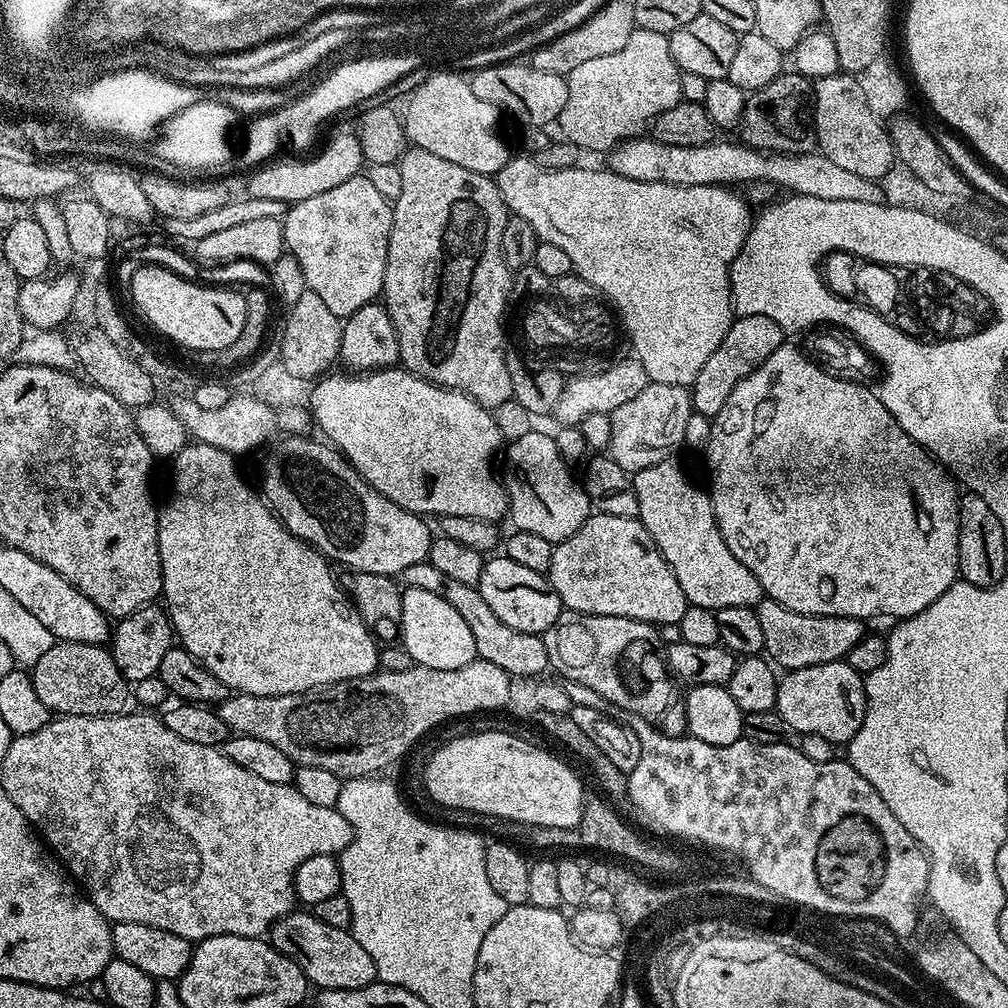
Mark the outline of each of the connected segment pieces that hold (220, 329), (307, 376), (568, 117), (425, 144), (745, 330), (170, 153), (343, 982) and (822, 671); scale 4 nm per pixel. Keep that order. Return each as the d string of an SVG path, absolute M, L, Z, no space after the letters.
M140 266L130 283L132 300L140 312L161 332L184 348L215 350L230 346L242 326L246 326L246 302L241 293L224 286L205 286L200 282L186 280L167 268Z
M308 289L302 292L298 300L290 305L288 312L290 312L288 322L280 338L279 361L290 376L294 376L294 378L298 378L303 382L313 381L320 375L323 375L329 369L327 367L332 362L334 364L337 361L341 348L343 323L338 316L333 314L332 310L327 309L326 302L318 297L318 294L314 294L313 291Z
M637 28L622 50L582 62L567 76L566 106L558 121L563 139L585 153L604 154L625 140L643 137L657 116L681 103L681 75L670 54L668 36Z
M440 70L437 76L424 80L408 96L408 105L402 108L405 137L415 147L430 150L446 162L466 166L483 176L495 177L508 165L510 153L496 129L501 113L490 102L474 95L471 83L452 70Z
M750 314L749 316L736 316L732 321L730 330L726 330L726 338L722 338L718 350L706 358L702 370L698 370L698 378L690 386L692 394L692 410L706 417L718 415L722 406L726 406L726 398L742 382L742 378L750 375L778 346L786 343L786 333L774 318L766 318L766 314Z
M216 100L204 101L190 105L176 112L170 119L161 124L161 134L153 139L148 147L136 142L124 143L124 156L114 156L110 160L114 164L125 164L127 167L146 166L145 169L161 174L179 177L180 172L192 170L210 170L226 165L235 156L236 164L242 166L246 160L251 128L242 123L232 128L234 148L230 144L230 128L232 122L227 108Z
M293 910L276 921L270 929L270 943L286 958L295 962L304 972L309 985L317 989L358 990L362 986L377 983L374 958L370 958L370 954L362 950L351 931L326 926L326 922L318 922L318 918L314 918L311 911Z
M835 660L829 664L806 666L787 673L780 680L780 689L776 699L775 711L780 713L785 725L804 736L817 736L820 740L829 740L832 744L847 745L858 734L864 721L864 711L868 709L868 697L864 695L864 677L852 669L844 660Z

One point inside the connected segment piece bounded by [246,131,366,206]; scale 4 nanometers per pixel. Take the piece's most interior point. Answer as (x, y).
(290, 181)

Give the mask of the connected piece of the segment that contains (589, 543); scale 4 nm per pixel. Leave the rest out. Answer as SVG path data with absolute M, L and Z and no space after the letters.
M589 515L574 535L555 545L554 562L546 575L561 605L573 612L634 618L659 626L679 624L689 605L672 568L636 518Z

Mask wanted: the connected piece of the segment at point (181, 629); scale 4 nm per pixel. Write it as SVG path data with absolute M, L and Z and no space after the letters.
M189 442L174 457L174 464L176 464L176 489L173 490L168 505L165 508L163 505L159 513L158 546L164 579L162 600L166 605L168 618L172 622L175 639L182 647L202 666L206 666L206 670L210 670L214 678L222 678L222 682L226 682L226 686L233 693L245 692L255 696L281 696L282 694L310 692L318 688L327 688L329 684L337 684L343 680L370 676L377 671L378 641L364 624L364 619L356 611L338 576L332 573L333 565L307 540L300 540L295 533L289 532L284 527L280 517L268 507L263 495L257 489L255 492L244 481L243 474L236 469L237 461L234 457L209 444Z

